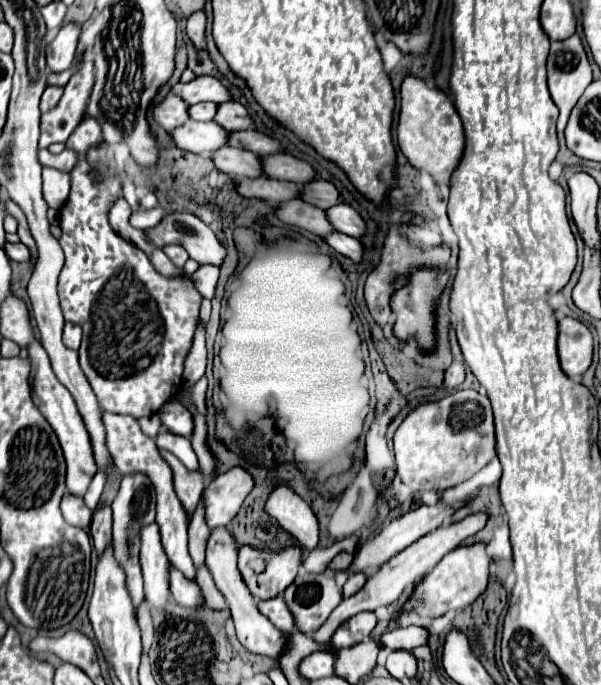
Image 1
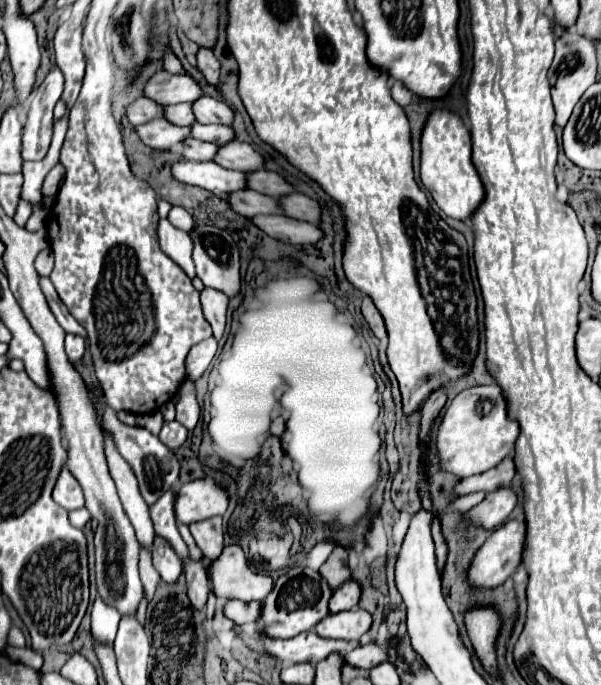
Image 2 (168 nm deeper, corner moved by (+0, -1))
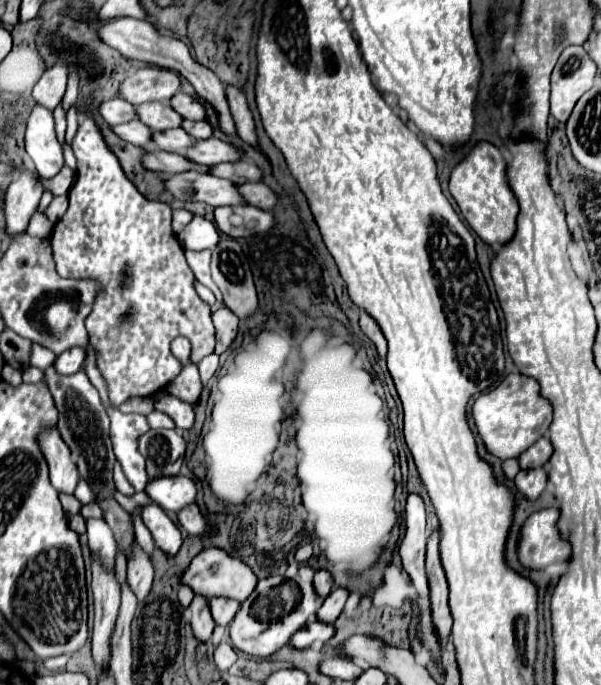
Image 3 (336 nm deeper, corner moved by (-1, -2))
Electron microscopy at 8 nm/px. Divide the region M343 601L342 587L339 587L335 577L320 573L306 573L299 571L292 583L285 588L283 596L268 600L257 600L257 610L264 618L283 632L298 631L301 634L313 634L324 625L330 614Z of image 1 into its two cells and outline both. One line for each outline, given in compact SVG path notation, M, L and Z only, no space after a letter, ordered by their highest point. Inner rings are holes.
M299 571L285 588L285 606L293 615L293 628L301 634L313 634L324 625L343 601L342 587L335 577Z
M283 597L257 600L257 610L264 615L264 618L268 618L276 628L280 628L280 631L294 632L293 615L292 612L289 612L288 607L285 606Z

